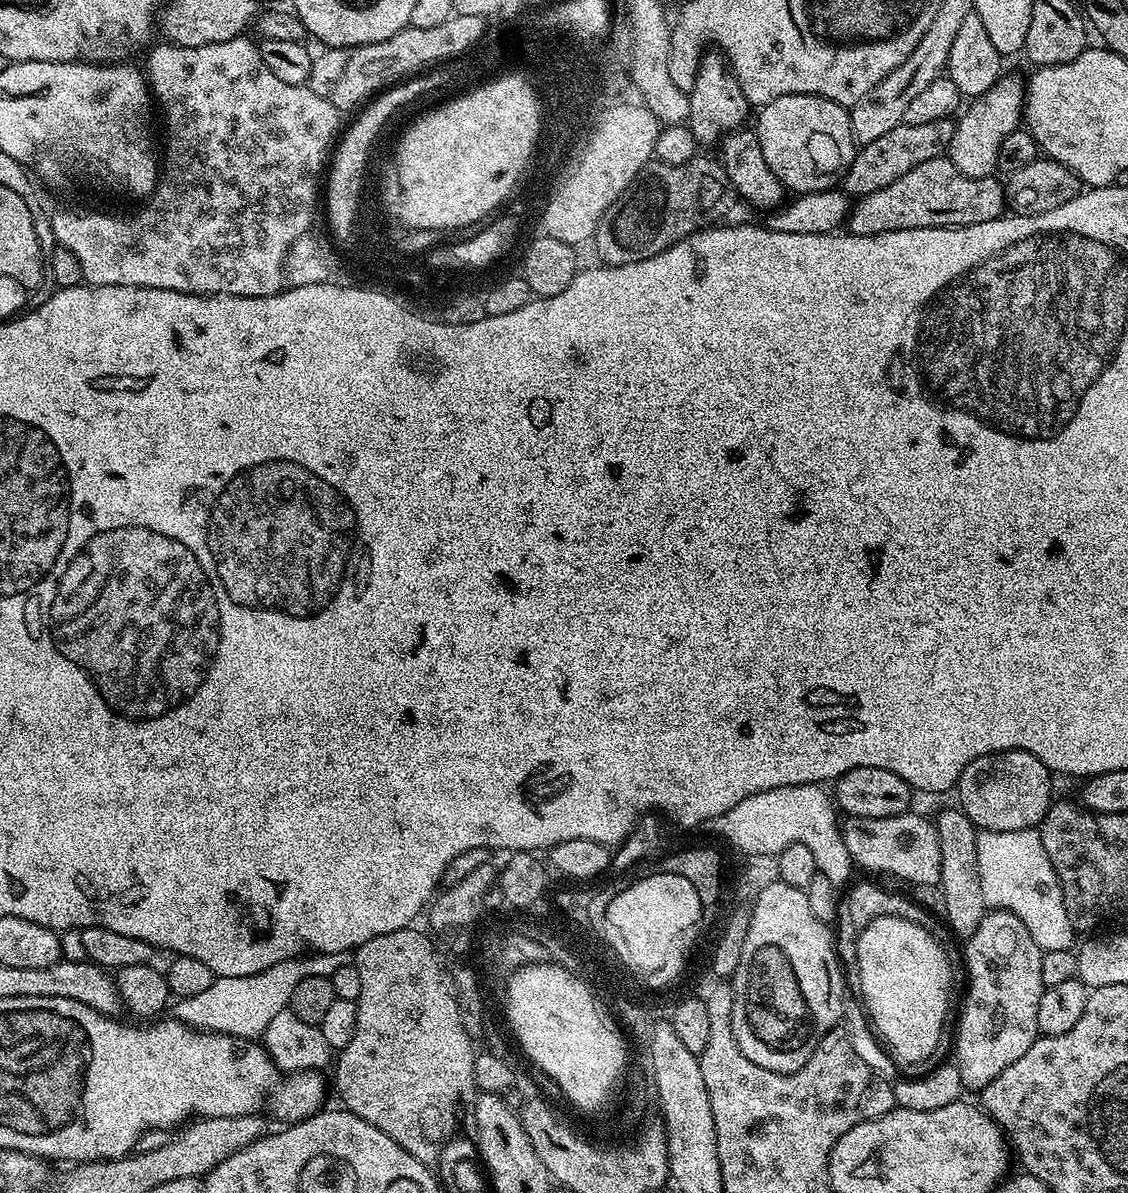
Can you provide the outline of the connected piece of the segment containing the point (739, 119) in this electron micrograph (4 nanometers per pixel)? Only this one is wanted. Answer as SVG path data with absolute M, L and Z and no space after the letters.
M716 50L705 51L700 57L700 67L696 70L696 81L691 92L687 93L690 112L687 127L692 129L697 145L715 145L724 133L733 131L745 123L750 105L738 78L728 67L723 55Z

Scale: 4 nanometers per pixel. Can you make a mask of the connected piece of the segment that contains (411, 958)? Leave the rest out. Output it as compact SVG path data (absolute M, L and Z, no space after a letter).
M409 926L402 930L394 930L390 934L378 934L378 938L370 938L370 942L363 944L361 948L355 949L354 963L358 970L358 975L362 978L362 994L356 999L358 1006L358 1030L354 1030L354 1038L342 1049L334 1060L336 1068L336 1092L340 1095L339 1103L347 1111L352 1112L358 1118L370 1122L370 1126L378 1126L382 1134L394 1138L402 1150L414 1154L418 1162L429 1166L436 1166L443 1156L449 1154L450 1150L456 1146L469 1144L473 1135L476 1123L474 1122L474 1106L478 1089L474 1082L474 1062L476 1052L472 1048L473 1037L468 1034L466 1026L463 1025L462 1016L458 1010L455 988L449 976L447 967L436 957L436 948L432 945L432 940L424 932L419 932L416 926Z

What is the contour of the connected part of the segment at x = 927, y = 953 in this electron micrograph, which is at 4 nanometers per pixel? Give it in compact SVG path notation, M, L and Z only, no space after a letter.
M893 916L874 918L858 938L859 995L864 995L873 1026L904 1064L920 1064L930 1059L944 1036L944 1019L948 1016L948 999L952 996L952 964L936 939L922 926Z

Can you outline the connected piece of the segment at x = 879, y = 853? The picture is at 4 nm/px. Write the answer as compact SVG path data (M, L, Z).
M909 810L890 818L858 818L849 816L843 821L840 829L846 842L846 850L850 850L850 858L857 869L865 868L868 872L885 872L888 876L897 876L908 884L921 884L928 888L939 885L940 867L942 866L942 850L938 846L938 830L931 819L919 816L916 810Z

